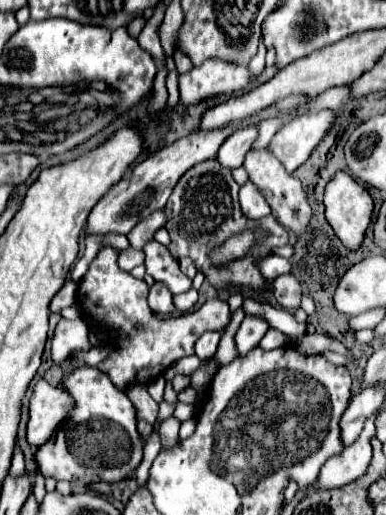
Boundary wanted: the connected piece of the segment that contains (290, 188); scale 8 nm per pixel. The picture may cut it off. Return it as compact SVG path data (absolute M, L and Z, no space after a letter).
M257 148L257 150L249 150L249 154L245 156L243 168L249 172L249 180L259 188L259 192L263 194L263 198L267 200L267 204L271 206L273 214L277 214L277 220L293 230L295 234L305 232L305 228L309 226L309 220L313 216L311 206L307 202L307 194L301 188L301 182L297 178L293 178L291 174L287 174L287 170L281 166L281 162L269 152L269 148Z

